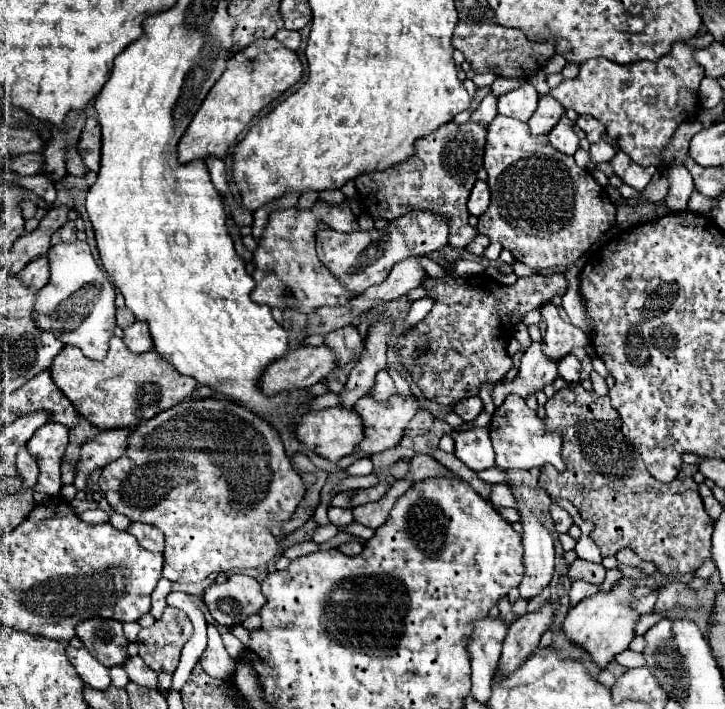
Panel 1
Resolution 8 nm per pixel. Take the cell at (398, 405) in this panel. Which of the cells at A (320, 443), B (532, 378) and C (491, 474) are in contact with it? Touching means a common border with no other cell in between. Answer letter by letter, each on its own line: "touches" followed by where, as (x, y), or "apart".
A: touches (363, 428)
B: apart
C: apart

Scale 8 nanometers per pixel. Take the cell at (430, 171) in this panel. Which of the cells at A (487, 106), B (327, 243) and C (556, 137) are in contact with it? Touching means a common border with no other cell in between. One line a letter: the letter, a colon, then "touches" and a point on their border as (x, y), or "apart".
A: touches (479, 121)
B: touches (428, 212)
C: apart

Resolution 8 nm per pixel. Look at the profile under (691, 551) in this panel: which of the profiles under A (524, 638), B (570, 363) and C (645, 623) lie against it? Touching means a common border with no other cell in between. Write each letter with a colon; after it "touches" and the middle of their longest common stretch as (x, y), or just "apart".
A: apart
B: touches (573, 386)
C: apart

